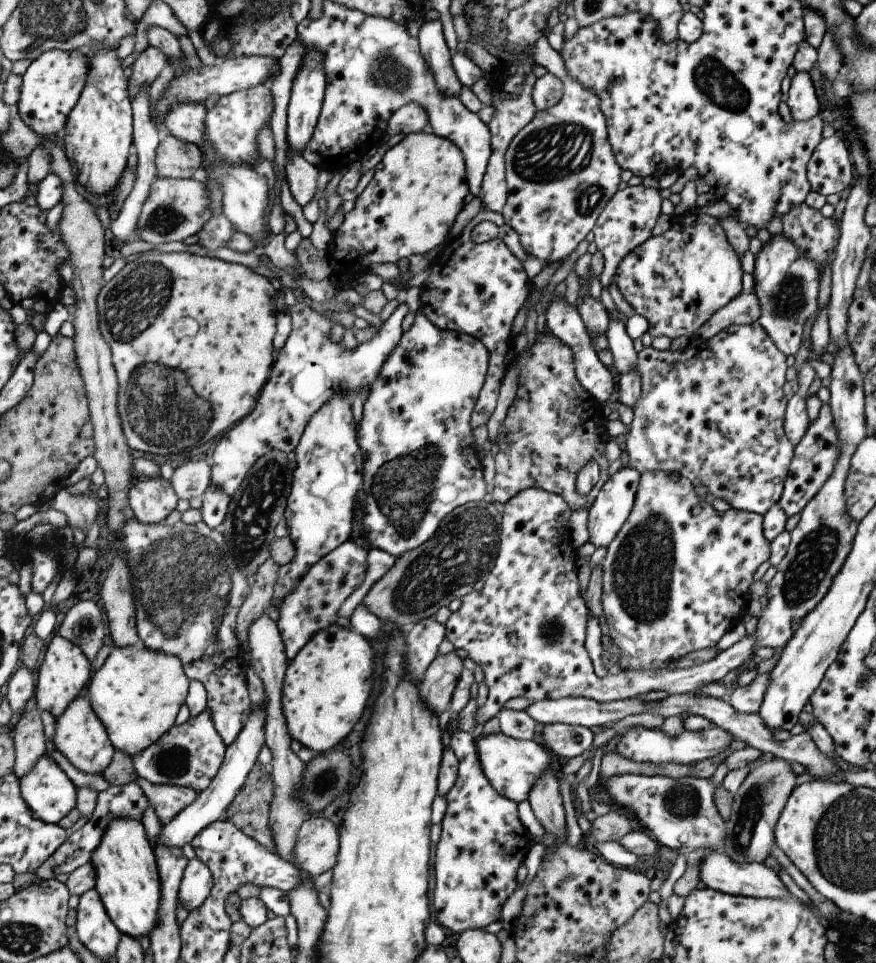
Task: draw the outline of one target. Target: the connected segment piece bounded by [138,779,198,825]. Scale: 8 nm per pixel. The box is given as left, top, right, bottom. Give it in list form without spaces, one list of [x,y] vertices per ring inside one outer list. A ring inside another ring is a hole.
[[[140,779],[138,783],[163,825],[172,822],[176,814],[180,814],[198,798],[194,788],[152,784],[146,779]]]

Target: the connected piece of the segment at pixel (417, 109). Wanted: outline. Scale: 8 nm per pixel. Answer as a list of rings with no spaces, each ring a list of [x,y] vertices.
[[[406,104],[394,112],[388,120],[386,132],[388,136],[396,134],[420,133],[429,123],[428,114],[421,104]]]

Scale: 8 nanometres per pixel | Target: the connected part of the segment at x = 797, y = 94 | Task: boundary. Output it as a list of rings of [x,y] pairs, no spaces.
[[[796,72],[788,91],[788,104],[794,121],[814,118],[820,112],[820,103],[808,72]]]

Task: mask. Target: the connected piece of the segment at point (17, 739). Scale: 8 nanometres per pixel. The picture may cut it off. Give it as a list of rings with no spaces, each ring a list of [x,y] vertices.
[[[32,702],[12,728],[15,750],[13,773],[18,778],[24,778],[34,768],[34,764],[40,760],[40,756],[45,754],[46,739],[40,713],[41,710]]]

